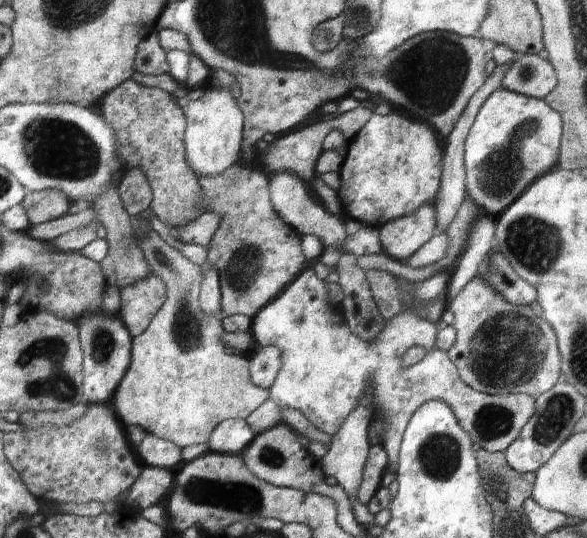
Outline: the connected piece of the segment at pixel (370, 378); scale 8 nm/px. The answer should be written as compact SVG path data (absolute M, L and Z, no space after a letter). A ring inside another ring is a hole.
M311 269L302 271L293 282L277 298L267 303L259 314L251 321L251 333L255 342L261 346L275 346L281 349L281 369L273 385L269 388L269 401L260 405L249 418L246 418L247 425L255 435L279 425L283 422L283 409L295 409L311 422L319 431L327 435L335 435L343 421L359 407L361 399L371 395L373 403L377 407L376 413L380 410L385 413L388 420L388 430L383 436L382 445L390 454L392 474L397 471L399 449L402 445L402 436L410 419L423 406L423 403L431 399L443 399L451 405L454 414L461 426L470 434L477 448L497 453L504 452L509 445L517 439L521 428L531 419L535 413L536 398L527 394L487 394L475 390L468 385L458 374L457 365L448 355L448 352L441 351L433 345L440 324L419 318L412 311L403 311L395 315L393 319L385 321L385 329L375 339L367 341L361 339L357 333L349 329L349 324L341 323L342 313L340 307L329 303L329 295L325 289L325 283L319 281ZM412 347L426 349L426 355L415 365L403 367L403 355Z

